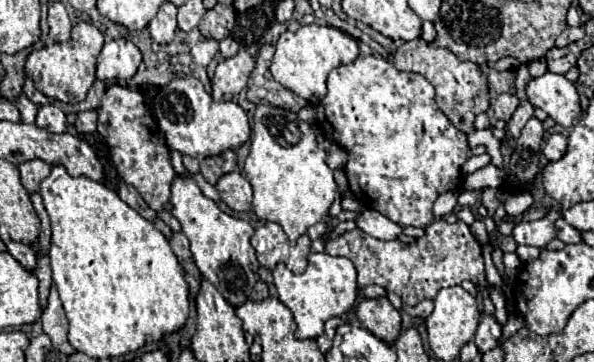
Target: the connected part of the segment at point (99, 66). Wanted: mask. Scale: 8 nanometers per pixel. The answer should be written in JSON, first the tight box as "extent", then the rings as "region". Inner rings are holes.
{"extent":[96,38,142,80],"region":[[[120,38],[106,42],[96,62],[96,78],[128,80],[136,74],[140,62],[142,62],[142,54],[130,40]]]}

